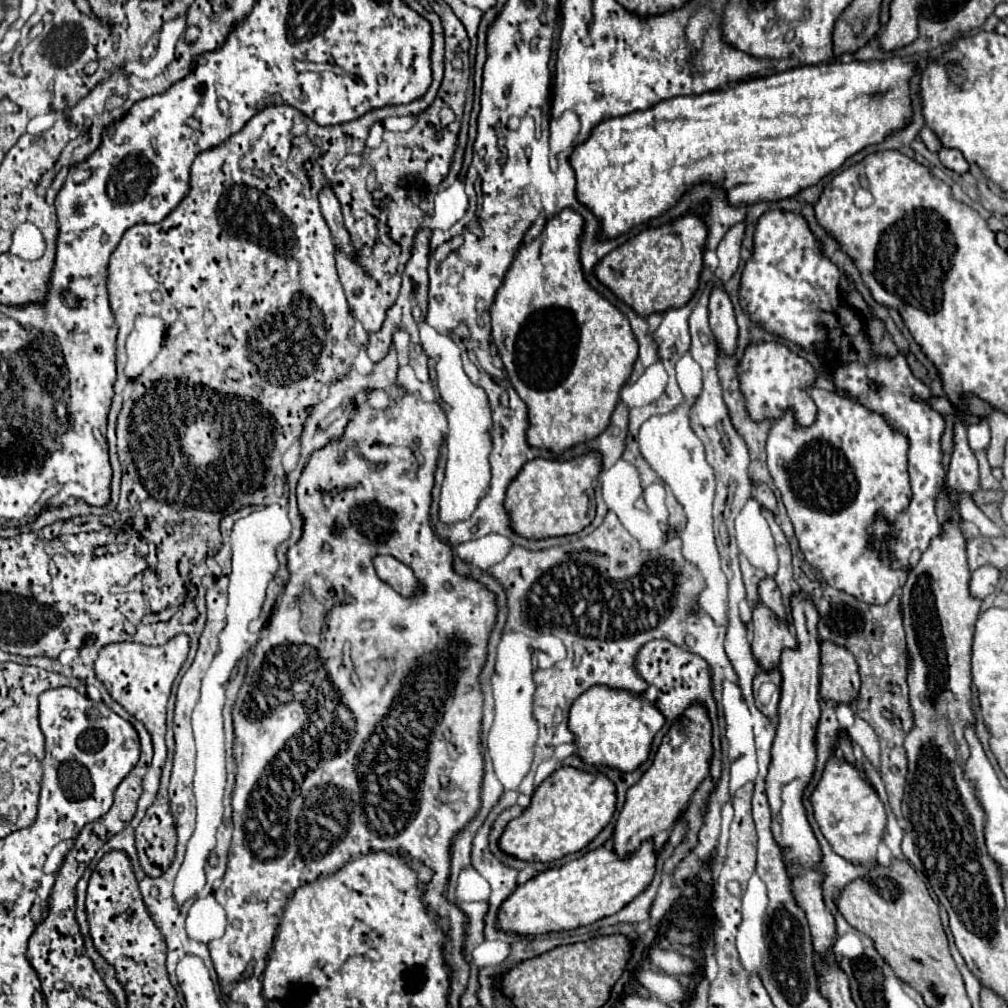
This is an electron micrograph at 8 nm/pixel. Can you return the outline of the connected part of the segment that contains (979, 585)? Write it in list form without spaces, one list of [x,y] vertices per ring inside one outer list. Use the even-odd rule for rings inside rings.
[[[982,565],[980,569],[976,569],[972,573],[972,579],[970,579],[970,591],[974,591],[976,597],[984,599],[986,595],[994,593],[996,587],[998,587],[998,581],[1000,581],[1000,575],[1002,571],[992,567],[992,565]]]

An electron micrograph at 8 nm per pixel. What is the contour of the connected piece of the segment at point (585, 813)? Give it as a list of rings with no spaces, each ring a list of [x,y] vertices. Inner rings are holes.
[[[560,767],[536,787],[530,807],[506,825],[498,845],[506,855],[522,861],[556,861],[586,847],[612,819],[614,807],[616,789],[610,779],[600,773],[592,775],[574,767]]]

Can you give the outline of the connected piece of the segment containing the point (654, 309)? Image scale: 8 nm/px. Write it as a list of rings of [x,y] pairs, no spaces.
[[[686,215],[664,227],[644,229],[640,235],[628,239],[594,267],[594,275],[640,317],[678,309],[688,303],[698,287],[704,241],[706,225],[702,219],[698,215]]]

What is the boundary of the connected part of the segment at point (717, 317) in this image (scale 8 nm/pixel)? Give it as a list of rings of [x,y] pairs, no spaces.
[[[714,287],[710,293],[710,327],[716,335],[716,339],[720,341],[722,351],[732,355],[736,349],[738,327],[736,327],[730,297],[722,287]]]

